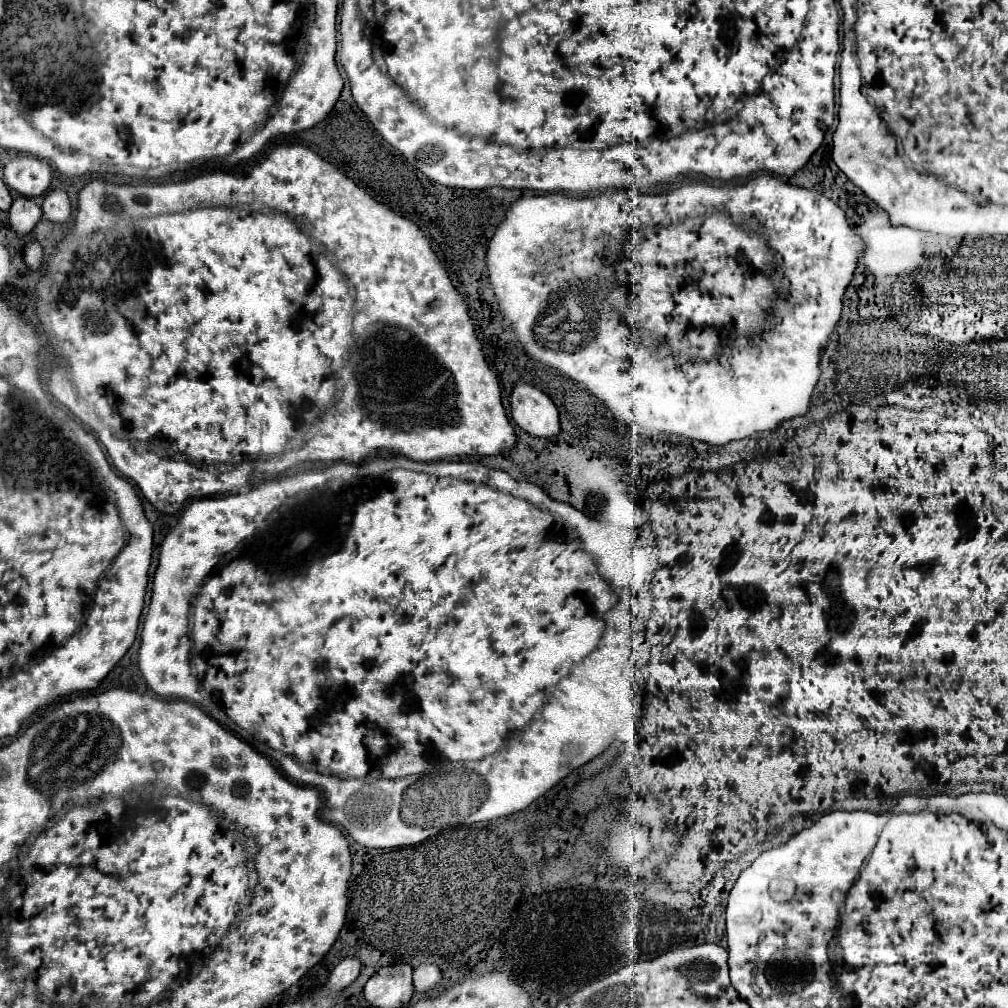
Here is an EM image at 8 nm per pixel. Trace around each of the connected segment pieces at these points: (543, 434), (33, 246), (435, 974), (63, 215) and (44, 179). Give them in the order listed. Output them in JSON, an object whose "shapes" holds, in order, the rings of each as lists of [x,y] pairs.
{"shapes":[[[[515,384],[511,392],[513,422],[537,438],[549,438],[559,432],[559,412],[553,400],[533,384]]],[[[29,240],[25,242],[25,250],[23,250],[23,260],[27,262],[29,268],[37,270],[41,268],[41,260],[43,260],[43,250],[41,250],[41,244],[37,240]]],[[[421,964],[413,970],[413,984],[415,984],[415,990],[419,992],[431,990],[439,980],[441,980],[441,972],[435,964]]],[[[63,188],[49,190],[43,198],[41,208],[43,208],[43,216],[57,224],[63,224],[71,216],[71,204],[69,204],[69,198]]],[[[17,154],[5,164],[5,184],[21,196],[41,196],[51,184],[51,168],[31,154]]]]}

